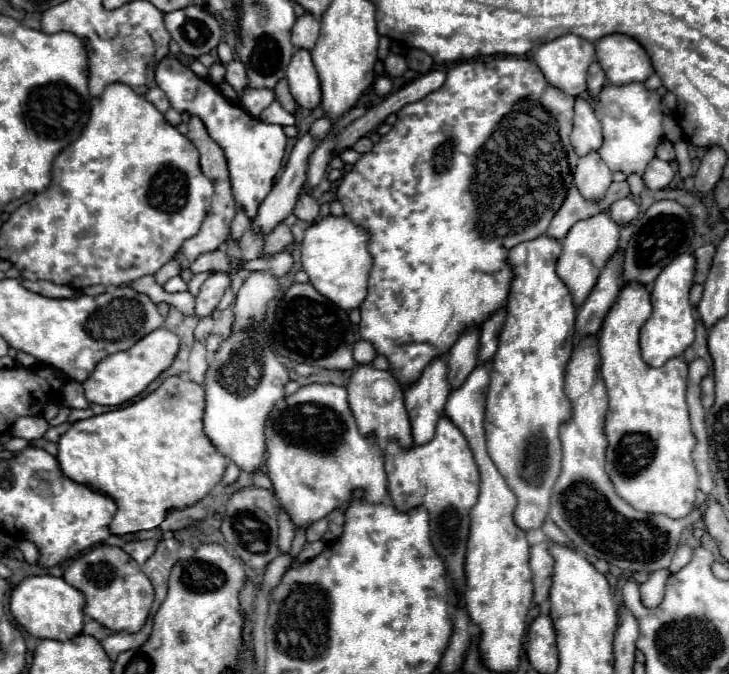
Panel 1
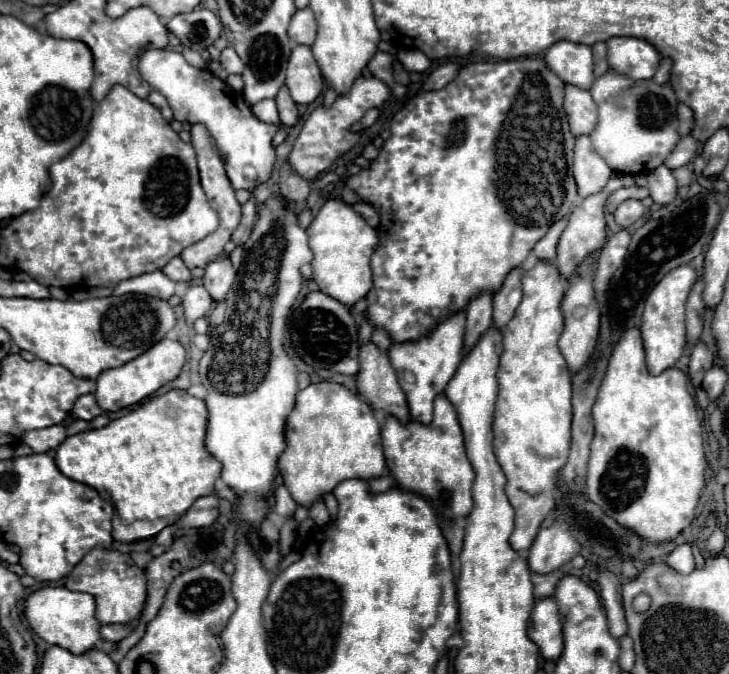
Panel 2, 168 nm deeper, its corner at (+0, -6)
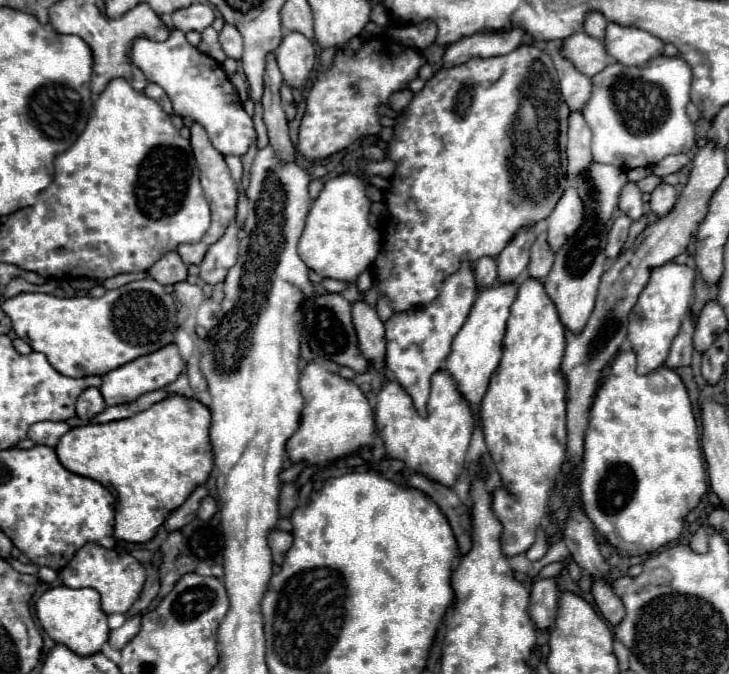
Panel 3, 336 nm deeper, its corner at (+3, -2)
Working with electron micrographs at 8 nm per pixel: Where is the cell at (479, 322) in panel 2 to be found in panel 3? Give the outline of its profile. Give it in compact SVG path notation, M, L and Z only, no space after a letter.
M480 258L474 264L474 278L478 290L490 288L496 282L496 260L494 258Z

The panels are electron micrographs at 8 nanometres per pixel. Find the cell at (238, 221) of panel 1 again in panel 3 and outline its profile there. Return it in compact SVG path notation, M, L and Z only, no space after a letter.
M226 156L226 164L230 168L230 174L232 174L232 180L236 184L242 182L242 160L236 158L236 156Z

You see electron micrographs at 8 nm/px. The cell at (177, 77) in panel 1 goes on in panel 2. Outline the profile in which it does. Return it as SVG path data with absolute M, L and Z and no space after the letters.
M147 48L139 56L137 68L149 86L167 98L175 120L207 126L235 188L255 188L271 176L275 164L275 148L271 146L271 140L279 128L255 118L245 98L225 80L213 76L207 68L191 66L181 52L169 48Z

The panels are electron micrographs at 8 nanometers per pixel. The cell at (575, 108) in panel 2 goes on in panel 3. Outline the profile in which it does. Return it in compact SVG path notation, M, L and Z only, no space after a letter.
M556 40L548 42L548 50L552 54L552 60L558 70L558 78L560 78L560 92L570 110L584 110L584 106L592 94L592 82L588 76L576 72L568 60L560 58L558 48L560 48L560 42L556 42Z

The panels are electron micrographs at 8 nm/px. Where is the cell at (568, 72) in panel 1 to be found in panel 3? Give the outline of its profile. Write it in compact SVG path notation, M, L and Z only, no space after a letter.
M576 32L570 38L566 38L560 46L562 58L570 60L574 68L588 78L598 74L608 64L608 54L602 40L590 38L586 32Z

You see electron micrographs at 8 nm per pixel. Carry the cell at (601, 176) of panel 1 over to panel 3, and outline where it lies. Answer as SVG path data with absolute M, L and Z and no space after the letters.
M570 112L570 128L568 128L568 176L578 178L586 166L590 166L590 128L586 126L580 112Z

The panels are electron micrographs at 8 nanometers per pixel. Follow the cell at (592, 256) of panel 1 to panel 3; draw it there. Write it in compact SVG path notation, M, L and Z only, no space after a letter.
M568 188L546 222L548 244L556 254L566 244L566 238L570 238L570 234L574 234L578 226L582 226L582 198L578 198L578 190Z

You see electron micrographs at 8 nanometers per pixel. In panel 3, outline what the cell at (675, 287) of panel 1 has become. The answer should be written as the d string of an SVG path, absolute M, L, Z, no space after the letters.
M668 262L652 270L652 278L642 290L628 322L628 340L638 356L638 374L648 374L666 362L670 344L676 338L680 324L690 308L694 278L696 274L690 266L676 262Z

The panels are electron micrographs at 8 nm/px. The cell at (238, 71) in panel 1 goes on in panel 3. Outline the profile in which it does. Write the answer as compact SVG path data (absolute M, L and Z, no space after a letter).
M224 24L218 40L228 58L232 58L232 60L242 58L242 36L238 34L238 30L232 24Z

